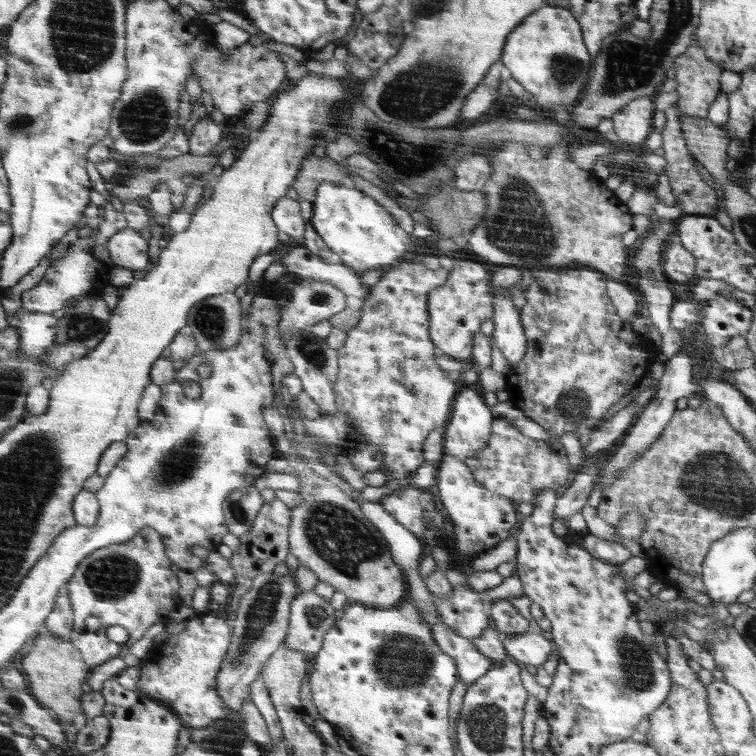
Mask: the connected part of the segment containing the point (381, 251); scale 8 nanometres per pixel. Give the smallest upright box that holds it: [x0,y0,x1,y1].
[311,181,408,273]

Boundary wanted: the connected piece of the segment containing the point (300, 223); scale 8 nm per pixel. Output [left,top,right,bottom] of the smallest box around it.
[272,195,305,240]

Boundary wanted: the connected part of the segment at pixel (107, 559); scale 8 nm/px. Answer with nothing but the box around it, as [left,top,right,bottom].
[67,527,182,670]

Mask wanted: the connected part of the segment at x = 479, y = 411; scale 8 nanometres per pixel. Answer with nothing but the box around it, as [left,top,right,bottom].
[443,385,494,461]

